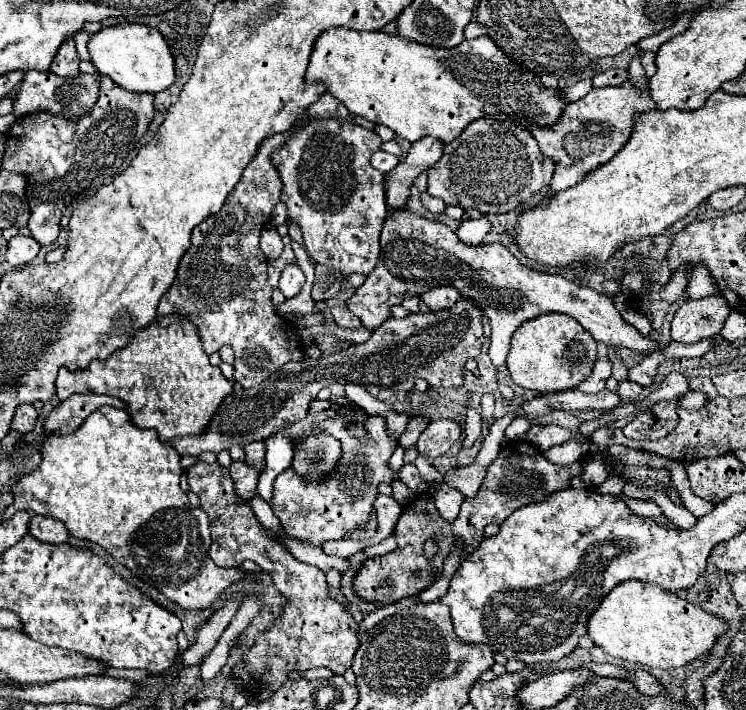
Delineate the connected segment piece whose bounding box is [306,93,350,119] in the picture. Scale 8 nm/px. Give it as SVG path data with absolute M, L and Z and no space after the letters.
M324 93L322 99L318 99L314 105L310 105L306 109L306 115L322 115L322 117L350 117L350 111L344 107L344 103L340 103L338 99L334 99L330 93Z

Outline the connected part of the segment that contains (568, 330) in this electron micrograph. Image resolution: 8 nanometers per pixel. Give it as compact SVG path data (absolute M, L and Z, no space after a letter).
M540 315L540 319L516 329L506 367L518 387L536 393L556 393L576 389L592 373L594 361L596 341L574 319L568 319L568 315Z

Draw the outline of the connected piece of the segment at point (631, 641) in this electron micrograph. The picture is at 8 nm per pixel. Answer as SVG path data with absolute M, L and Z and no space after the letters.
M642 581L620 583L616 591L610 591L604 597L604 603L588 621L588 635L606 653L660 669L684 667L686 663L708 655L726 629L728 623L722 617L708 613L658 585Z

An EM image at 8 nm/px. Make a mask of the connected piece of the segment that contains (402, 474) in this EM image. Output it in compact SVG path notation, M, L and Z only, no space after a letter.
M336 413L336 417L328 417L320 425L296 433L294 447L300 445L310 435L318 435L322 431L332 435L342 445L342 457L338 459L336 469L316 483L306 483L292 467L288 467L286 471L282 471L276 477L270 507L290 537L308 541L312 545L320 545L322 541L328 541L328 539L342 539L350 531L366 529L366 523L368 523L370 511L372 511L372 503L378 495L380 483L392 483L394 479L398 479L412 491L418 491L418 493L428 491L430 485L422 479L416 465L404 463L398 473L394 473L388 467L388 461L394 453L396 441L388 437L384 417L370 417L368 421L364 421L368 439L358 439L356 435L352 435L348 431L350 423L352 421L348 417L344 417L344 413Z

